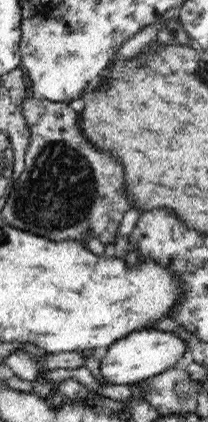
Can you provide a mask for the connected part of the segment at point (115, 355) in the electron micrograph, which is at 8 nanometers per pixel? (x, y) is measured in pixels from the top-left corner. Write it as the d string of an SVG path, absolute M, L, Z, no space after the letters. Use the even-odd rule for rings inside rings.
M157 329L136 330L106 348L99 367L103 381L109 385L134 386L162 374L165 370L175 367L179 358L185 356L187 350L185 341L175 332Z

